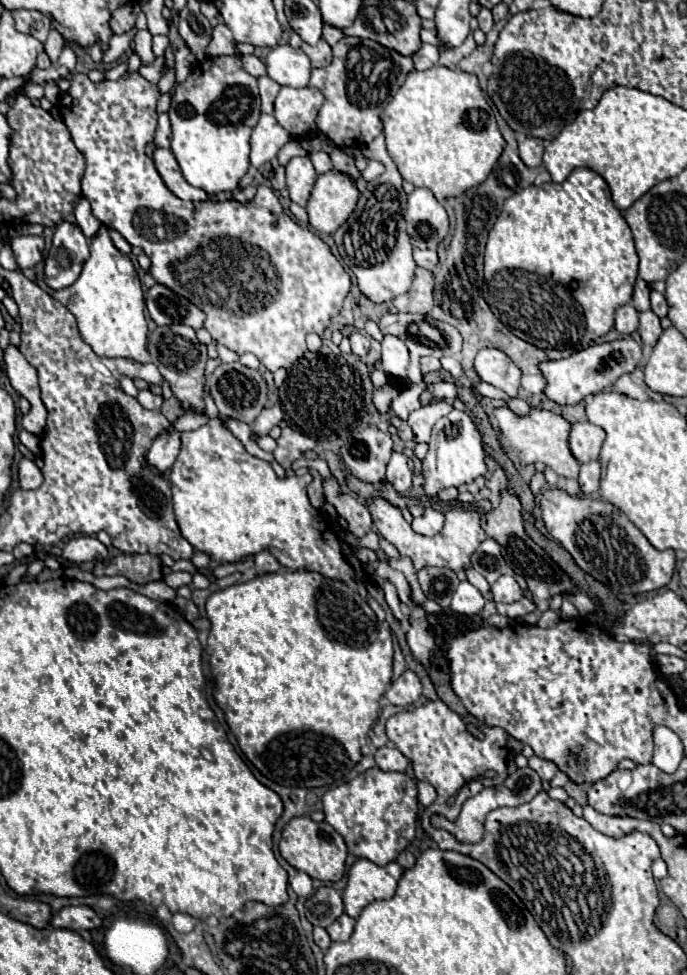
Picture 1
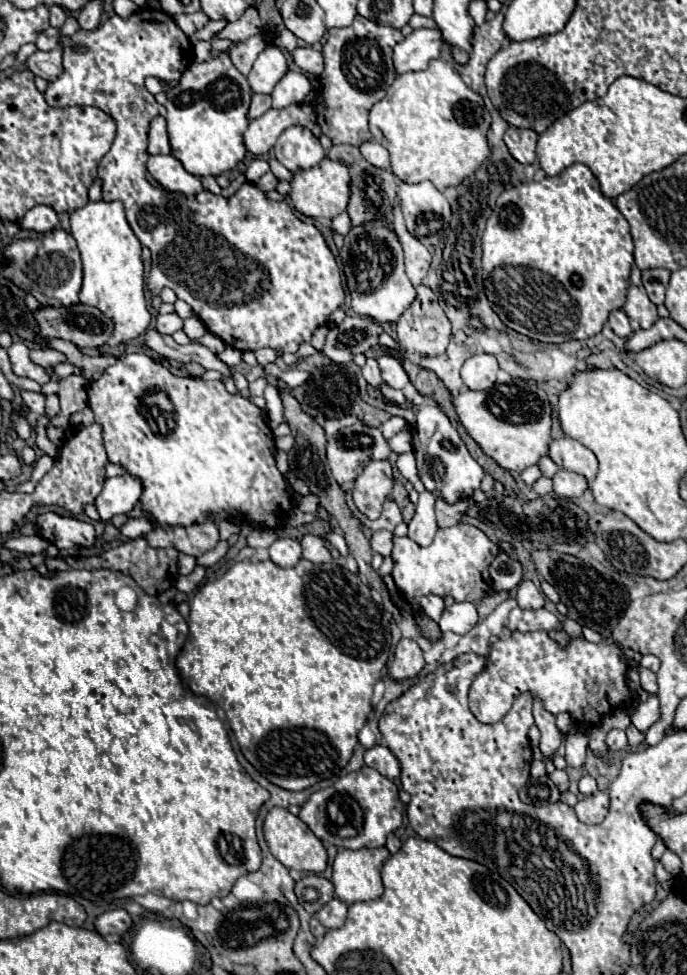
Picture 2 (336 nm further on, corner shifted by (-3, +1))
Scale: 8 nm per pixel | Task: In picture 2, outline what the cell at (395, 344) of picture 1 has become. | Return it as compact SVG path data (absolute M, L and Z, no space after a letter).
M381 355L377 361L379 361L379 369L381 369L381 375L383 375L383 381L387 385L391 385L393 389L403 389L409 383L409 377L403 371L399 359L395 359L391 355Z

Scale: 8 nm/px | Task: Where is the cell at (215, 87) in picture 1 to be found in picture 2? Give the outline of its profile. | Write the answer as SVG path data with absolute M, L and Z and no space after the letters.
M217 53L203 63L191 63L179 83L167 89L165 119L173 157L197 177L215 177L235 169L235 165L245 159L243 133L249 125L249 101L251 87L247 77L233 69L227 53Z

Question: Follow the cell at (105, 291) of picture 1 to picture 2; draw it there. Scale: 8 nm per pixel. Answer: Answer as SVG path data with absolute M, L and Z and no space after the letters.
M89 201L81 209L69 213L69 225L83 261L83 287L79 295L81 303L101 309L107 317L115 321L111 343L121 345L143 335L149 327L151 315L145 305L141 243L125 219L123 203Z

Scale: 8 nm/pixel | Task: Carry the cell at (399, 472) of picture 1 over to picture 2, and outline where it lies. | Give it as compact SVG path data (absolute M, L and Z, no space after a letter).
M369 461L353 483L353 501L363 515L377 519L391 489L393 465L389 461Z

